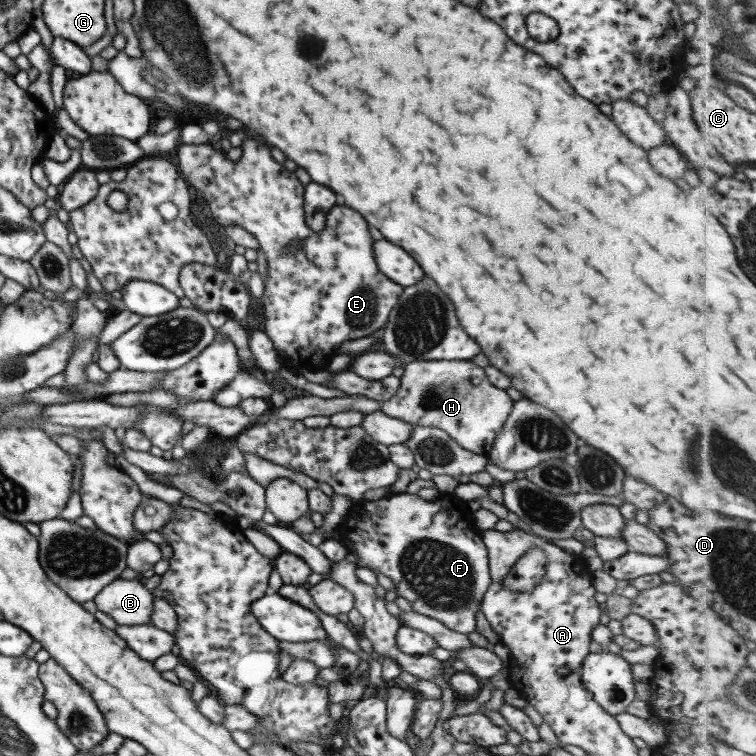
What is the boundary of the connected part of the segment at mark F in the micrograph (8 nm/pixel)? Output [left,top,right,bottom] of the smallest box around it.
[336,493,492,634]

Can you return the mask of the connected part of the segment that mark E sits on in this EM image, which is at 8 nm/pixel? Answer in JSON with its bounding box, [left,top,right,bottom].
[172,136,404,373]

